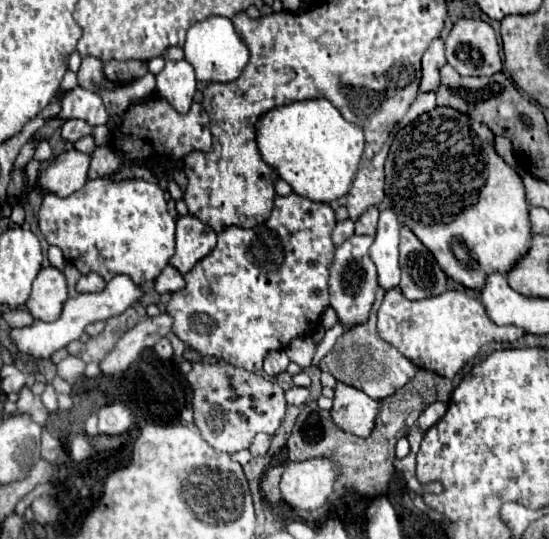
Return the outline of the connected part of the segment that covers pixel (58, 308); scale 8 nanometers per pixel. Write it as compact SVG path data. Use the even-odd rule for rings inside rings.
M46 266L38 272L26 306L36 320L52 322L60 318L66 298L68 298L68 286L64 274L54 266Z

